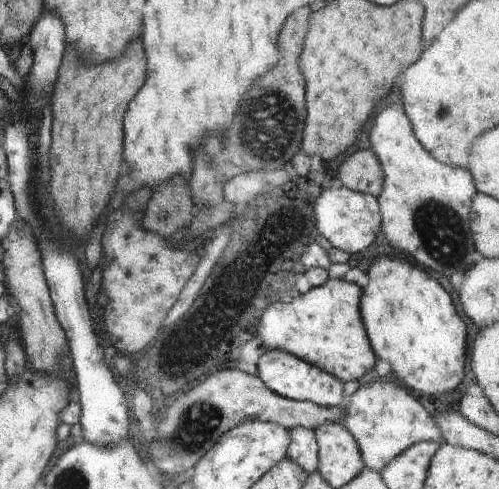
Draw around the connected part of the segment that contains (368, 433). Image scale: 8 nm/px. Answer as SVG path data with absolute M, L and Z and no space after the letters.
M375 376L368 377L352 394L350 404L345 410L342 425L355 438L365 468L375 472L381 472L393 458L397 458L416 442L443 441L441 430L437 428L433 415L427 413L419 399L411 396L398 382L381 382L379 379L375 380Z

